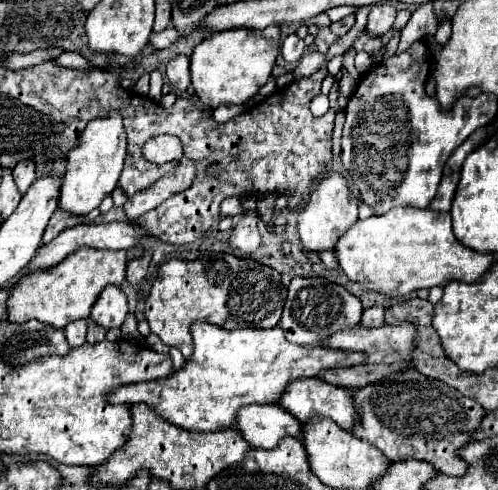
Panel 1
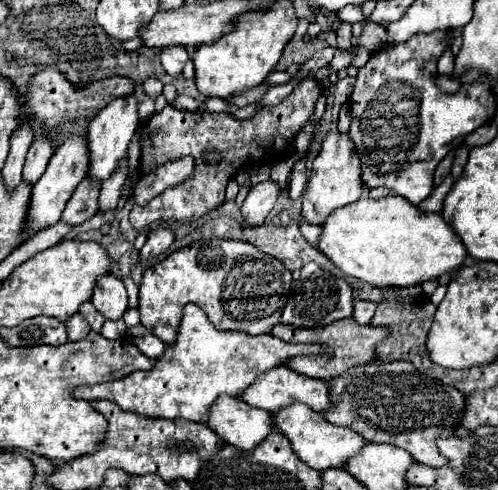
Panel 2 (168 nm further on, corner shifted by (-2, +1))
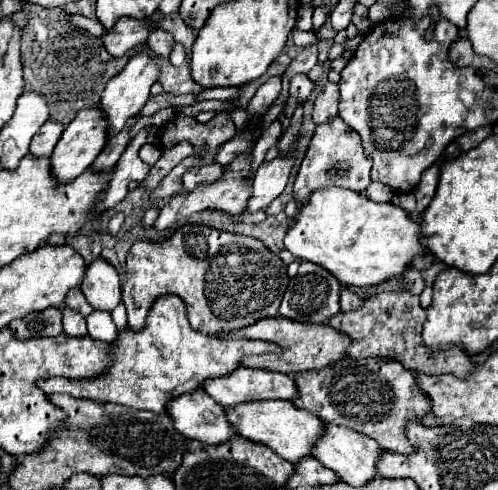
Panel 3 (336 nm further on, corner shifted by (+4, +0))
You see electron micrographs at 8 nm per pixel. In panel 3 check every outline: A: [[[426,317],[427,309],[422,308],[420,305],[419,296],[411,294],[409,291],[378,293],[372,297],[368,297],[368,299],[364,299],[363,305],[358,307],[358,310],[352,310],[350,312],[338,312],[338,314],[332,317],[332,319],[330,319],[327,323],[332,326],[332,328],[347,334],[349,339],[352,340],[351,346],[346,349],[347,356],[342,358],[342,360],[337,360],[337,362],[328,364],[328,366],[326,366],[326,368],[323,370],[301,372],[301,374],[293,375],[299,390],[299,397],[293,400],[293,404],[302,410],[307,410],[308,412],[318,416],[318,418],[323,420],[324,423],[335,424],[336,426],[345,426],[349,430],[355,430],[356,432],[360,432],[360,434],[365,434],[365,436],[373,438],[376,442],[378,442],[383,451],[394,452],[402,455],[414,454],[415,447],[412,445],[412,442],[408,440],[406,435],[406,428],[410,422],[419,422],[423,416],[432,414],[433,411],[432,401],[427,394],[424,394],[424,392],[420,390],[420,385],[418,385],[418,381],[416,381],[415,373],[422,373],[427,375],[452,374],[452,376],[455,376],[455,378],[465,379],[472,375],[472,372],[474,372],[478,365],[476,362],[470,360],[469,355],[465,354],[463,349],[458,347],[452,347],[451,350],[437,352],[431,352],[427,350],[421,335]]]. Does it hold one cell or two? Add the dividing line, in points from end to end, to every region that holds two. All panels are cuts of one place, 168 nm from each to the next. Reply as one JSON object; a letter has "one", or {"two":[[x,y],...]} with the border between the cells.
{"A":{"two":[[347,355],[356,358],[370,356],[391,358],[414,373]]}}

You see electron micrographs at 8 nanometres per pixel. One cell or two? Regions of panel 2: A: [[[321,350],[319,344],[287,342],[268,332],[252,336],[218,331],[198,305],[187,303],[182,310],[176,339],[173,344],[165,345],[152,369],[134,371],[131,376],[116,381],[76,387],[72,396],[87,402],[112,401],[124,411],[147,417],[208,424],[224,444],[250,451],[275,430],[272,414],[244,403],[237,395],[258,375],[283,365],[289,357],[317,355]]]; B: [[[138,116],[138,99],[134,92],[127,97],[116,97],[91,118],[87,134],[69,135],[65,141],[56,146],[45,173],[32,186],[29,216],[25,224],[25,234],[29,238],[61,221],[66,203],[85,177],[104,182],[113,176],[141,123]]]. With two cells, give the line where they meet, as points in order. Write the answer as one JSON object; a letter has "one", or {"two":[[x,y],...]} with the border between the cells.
{"A":{"two":[[236,396],[227,393],[220,394],[209,406],[205,420],[206,423]]},"B":{"two":[[87,134],[88,155],[88,175]]}}

